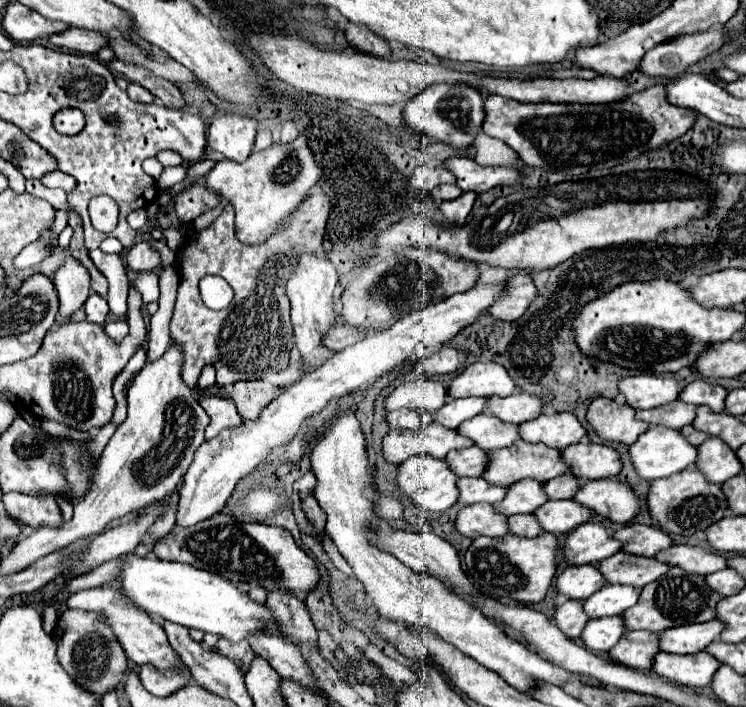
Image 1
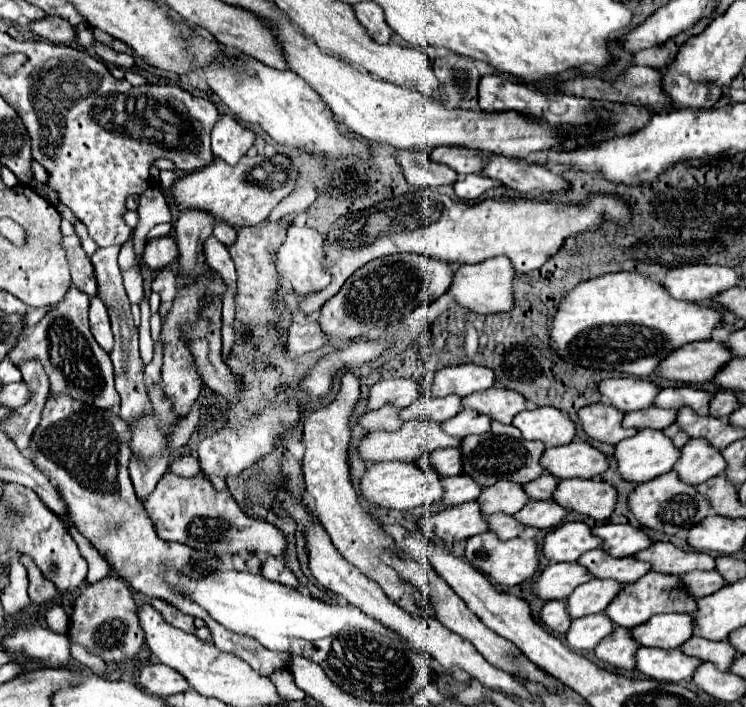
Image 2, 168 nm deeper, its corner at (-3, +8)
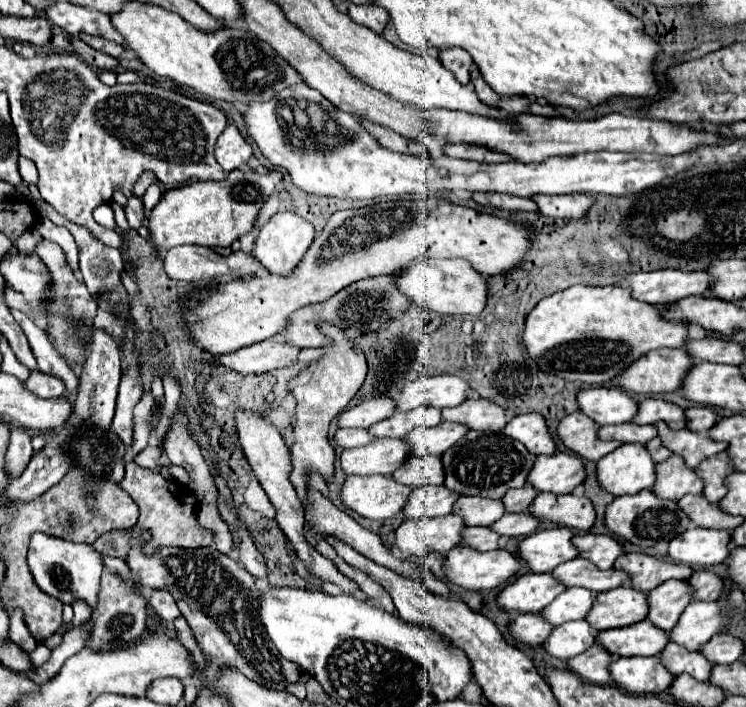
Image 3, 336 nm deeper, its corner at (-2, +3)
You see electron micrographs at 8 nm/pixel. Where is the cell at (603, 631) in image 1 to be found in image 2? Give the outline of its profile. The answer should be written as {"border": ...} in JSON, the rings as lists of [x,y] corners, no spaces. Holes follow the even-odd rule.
{"border":[[[598,612],[598,616],[582,616],[572,622],[566,632],[566,642],[572,650],[594,650],[612,630],[614,622],[604,612]]]}

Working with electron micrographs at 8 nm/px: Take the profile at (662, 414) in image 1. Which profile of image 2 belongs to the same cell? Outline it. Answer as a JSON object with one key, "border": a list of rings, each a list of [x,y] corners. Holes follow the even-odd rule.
{"border":[[[650,406],[644,410],[636,410],[636,412],[628,412],[624,416],[624,428],[656,428],[656,430],[664,430],[670,424],[676,422],[676,414],[678,410],[674,408],[658,408],[658,406]]]}

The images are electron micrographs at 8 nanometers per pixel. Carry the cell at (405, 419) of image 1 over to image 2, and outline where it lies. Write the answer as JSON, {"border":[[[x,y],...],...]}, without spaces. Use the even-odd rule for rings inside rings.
{"border":[[[384,406],[380,410],[364,414],[358,424],[362,428],[366,428],[368,432],[372,432],[372,430],[398,430],[402,426],[402,420],[398,420],[398,412],[400,412],[400,408]]]}

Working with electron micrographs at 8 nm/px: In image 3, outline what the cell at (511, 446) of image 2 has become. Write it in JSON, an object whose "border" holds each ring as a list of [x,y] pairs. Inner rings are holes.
{"border":[[[469,431],[461,441],[457,441],[441,455],[441,461],[445,473],[443,485],[449,491],[457,495],[479,495],[499,499],[505,495],[507,489],[523,487],[527,483],[527,473],[535,457],[525,449],[525,445],[505,437],[503,433]]]}

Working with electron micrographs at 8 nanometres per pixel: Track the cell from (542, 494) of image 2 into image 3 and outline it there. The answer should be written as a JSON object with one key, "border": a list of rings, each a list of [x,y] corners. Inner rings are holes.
{"border":[[[525,485],[521,489],[509,489],[509,493],[505,493],[505,497],[501,497],[501,503],[505,505],[507,513],[523,513],[523,511],[527,511],[527,507],[535,499],[535,495],[537,495],[537,491],[531,485]]]}

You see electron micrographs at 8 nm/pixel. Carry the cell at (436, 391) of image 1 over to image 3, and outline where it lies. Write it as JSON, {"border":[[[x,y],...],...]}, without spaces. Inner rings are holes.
{"border":[[[375,397],[369,401],[359,403],[353,409],[343,411],[337,417],[337,427],[357,427],[357,429],[367,429],[373,423],[387,419],[395,411],[395,401],[391,397]]]}

